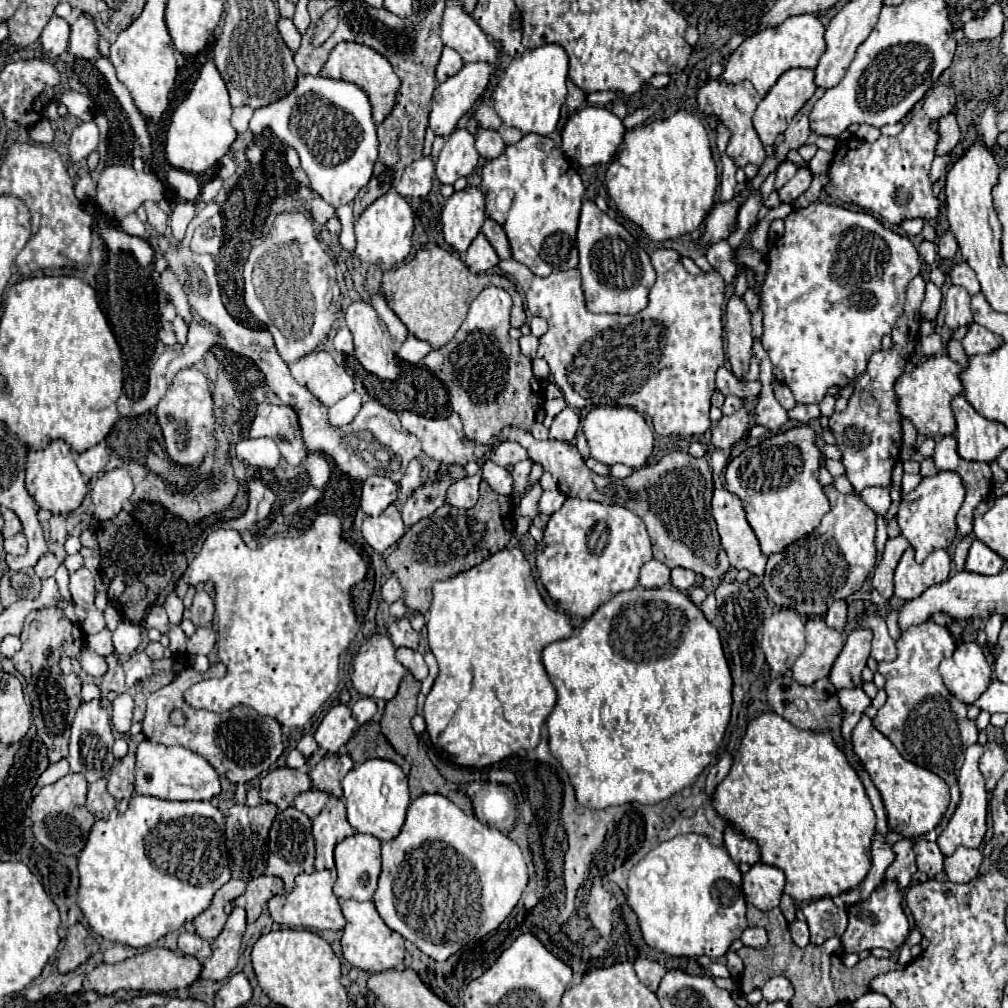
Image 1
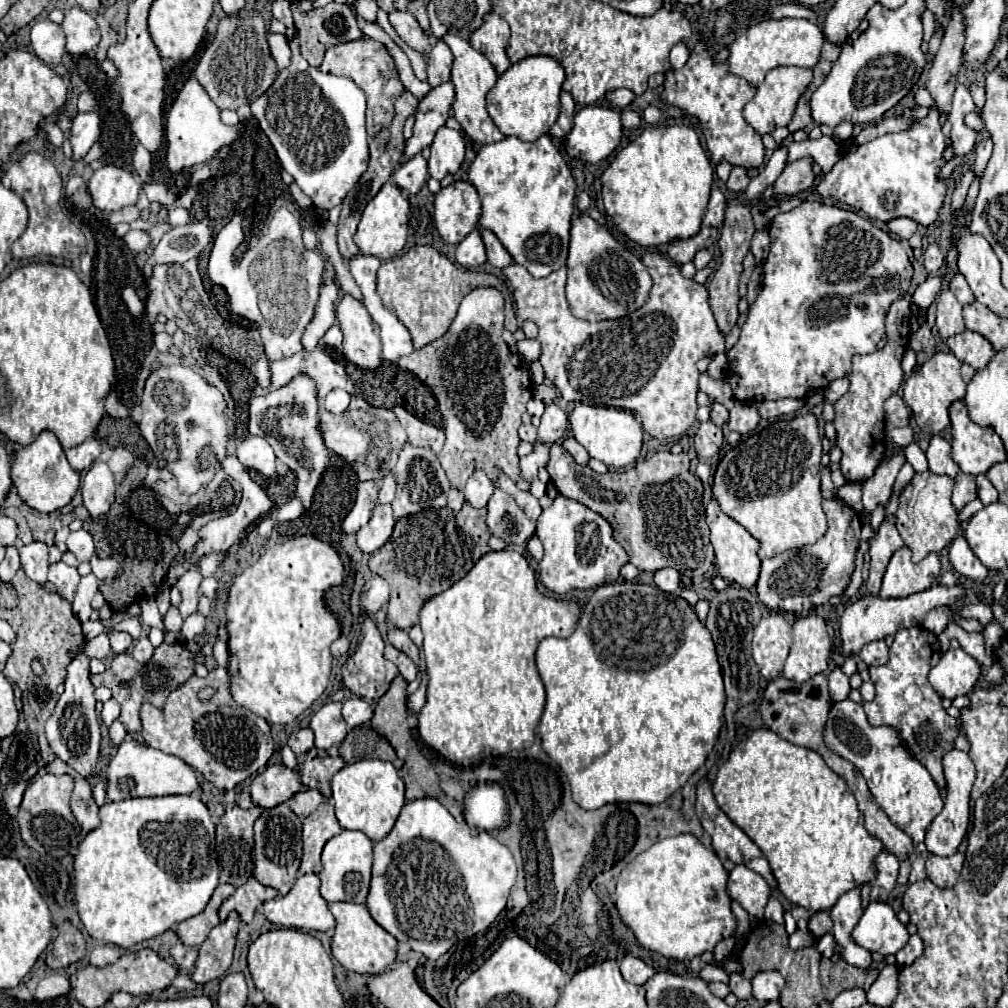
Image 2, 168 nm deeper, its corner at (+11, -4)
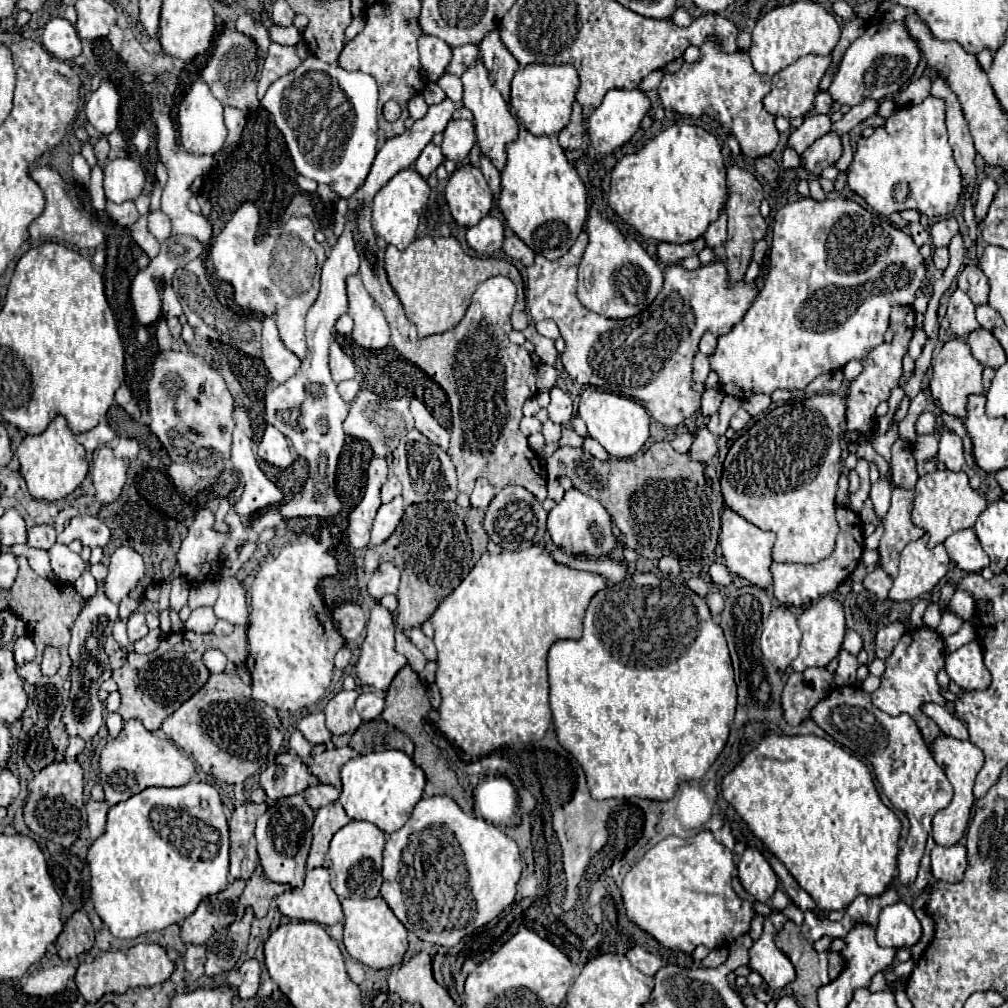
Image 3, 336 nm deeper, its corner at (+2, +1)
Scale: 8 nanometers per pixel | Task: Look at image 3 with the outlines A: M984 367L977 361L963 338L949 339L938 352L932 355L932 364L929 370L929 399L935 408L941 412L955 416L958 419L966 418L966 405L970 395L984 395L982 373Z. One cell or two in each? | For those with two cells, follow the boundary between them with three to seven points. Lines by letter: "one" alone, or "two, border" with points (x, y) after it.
A: one

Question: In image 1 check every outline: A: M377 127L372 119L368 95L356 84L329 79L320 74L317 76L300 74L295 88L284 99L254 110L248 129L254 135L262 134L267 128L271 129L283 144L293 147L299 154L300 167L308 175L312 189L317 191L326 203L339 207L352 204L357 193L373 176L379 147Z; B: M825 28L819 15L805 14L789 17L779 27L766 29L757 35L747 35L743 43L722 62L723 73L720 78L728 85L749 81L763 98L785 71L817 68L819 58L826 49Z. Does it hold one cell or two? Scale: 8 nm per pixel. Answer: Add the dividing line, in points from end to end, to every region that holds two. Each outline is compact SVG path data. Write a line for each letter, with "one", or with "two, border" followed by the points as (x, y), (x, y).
A: one
B: one

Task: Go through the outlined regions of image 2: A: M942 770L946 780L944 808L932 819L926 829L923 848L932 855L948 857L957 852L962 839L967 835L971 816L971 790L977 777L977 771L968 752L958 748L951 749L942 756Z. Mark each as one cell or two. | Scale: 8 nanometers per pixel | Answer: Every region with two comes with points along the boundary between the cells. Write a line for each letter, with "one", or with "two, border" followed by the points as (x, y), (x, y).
A: one

